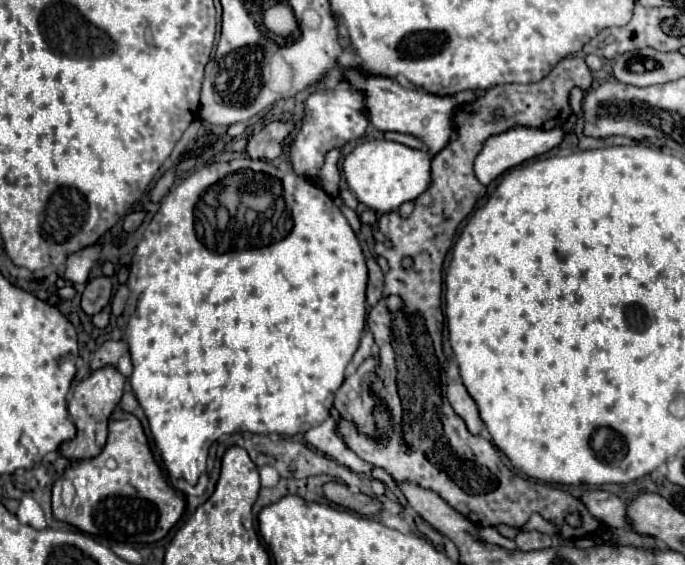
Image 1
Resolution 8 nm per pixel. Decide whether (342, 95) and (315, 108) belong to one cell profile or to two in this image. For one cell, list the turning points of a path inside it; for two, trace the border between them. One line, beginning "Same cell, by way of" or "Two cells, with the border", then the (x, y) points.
Same cell, by way of (315, 106)

